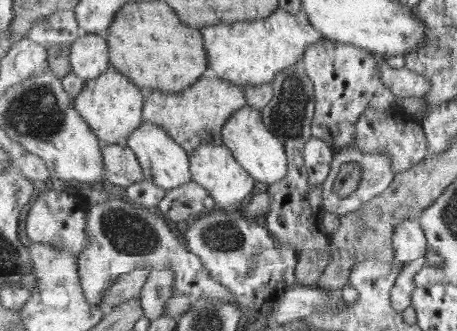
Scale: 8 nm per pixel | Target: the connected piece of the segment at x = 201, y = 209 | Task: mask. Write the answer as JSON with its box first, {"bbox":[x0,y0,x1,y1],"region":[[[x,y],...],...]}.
{"bbox":[156,181,217,225],"region":[[[192,181],[176,189],[168,190],[156,209],[172,225],[188,225],[217,207],[212,194],[198,182]]]}

